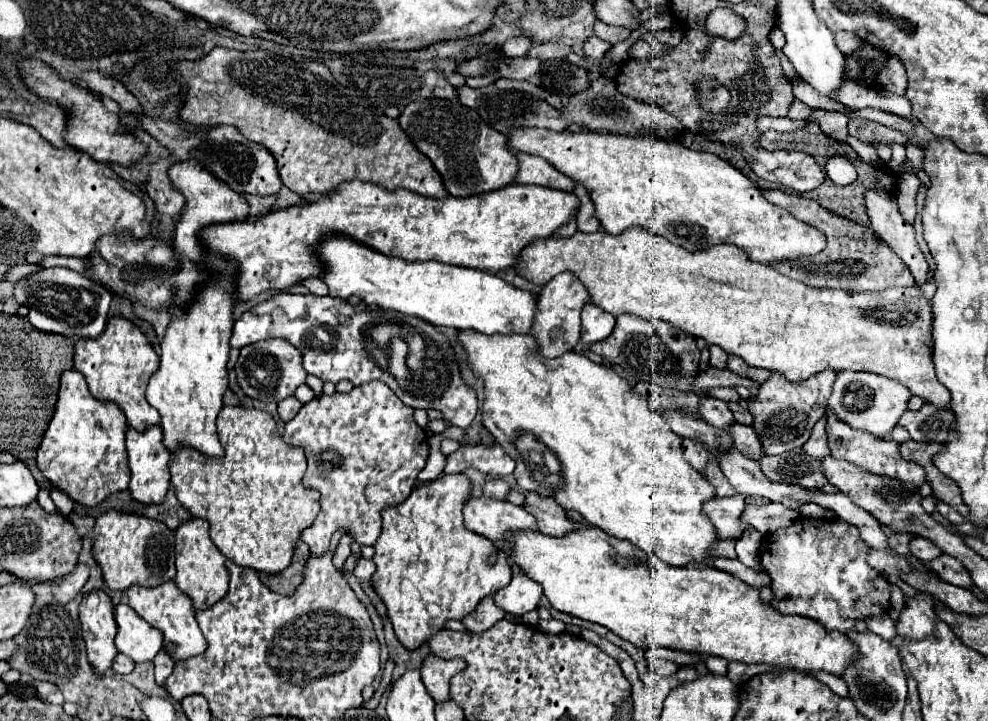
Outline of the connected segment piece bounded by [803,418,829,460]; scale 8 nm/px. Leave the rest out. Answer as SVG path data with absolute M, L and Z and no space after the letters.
M821 418L821 420L817 422L817 426L813 428L813 434L811 434L809 442L803 446L803 450L809 452L809 456L813 456L813 458L817 458L817 460L823 460L823 458L829 456L829 446L827 446L827 442L823 440L823 430L825 430L825 422L823 422L823 418Z

